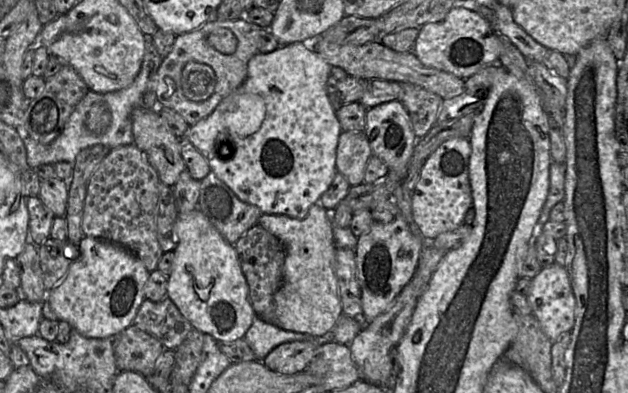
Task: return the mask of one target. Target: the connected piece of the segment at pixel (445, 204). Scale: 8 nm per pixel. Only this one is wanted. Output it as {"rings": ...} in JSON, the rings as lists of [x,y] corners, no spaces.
{"rings":[[[454,137],[444,141],[422,165],[420,177],[412,192],[412,215],[420,237],[432,242],[439,234],[464,223],[473,199],[469,180],[471,144],[468,138]]]}

